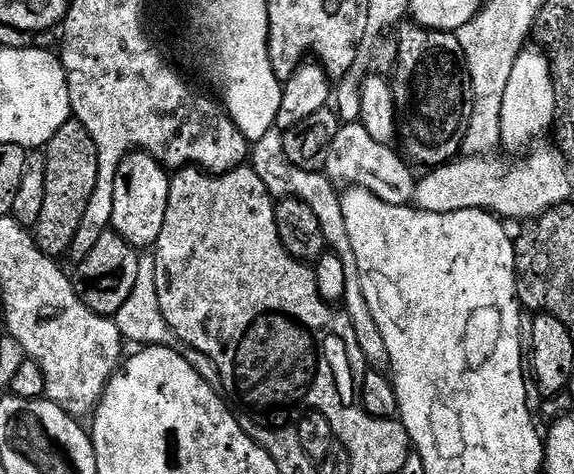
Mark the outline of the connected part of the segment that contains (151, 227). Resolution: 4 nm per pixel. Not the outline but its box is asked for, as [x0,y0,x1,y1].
[109,152,171,251]

